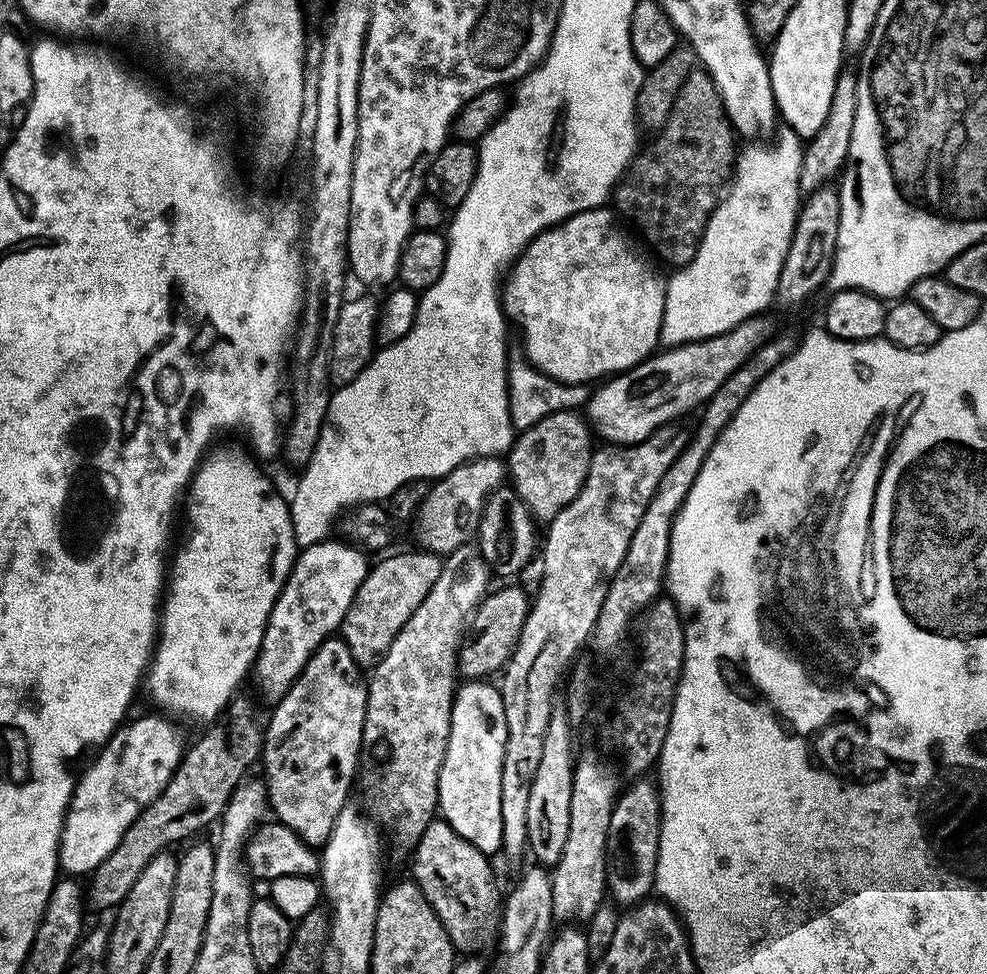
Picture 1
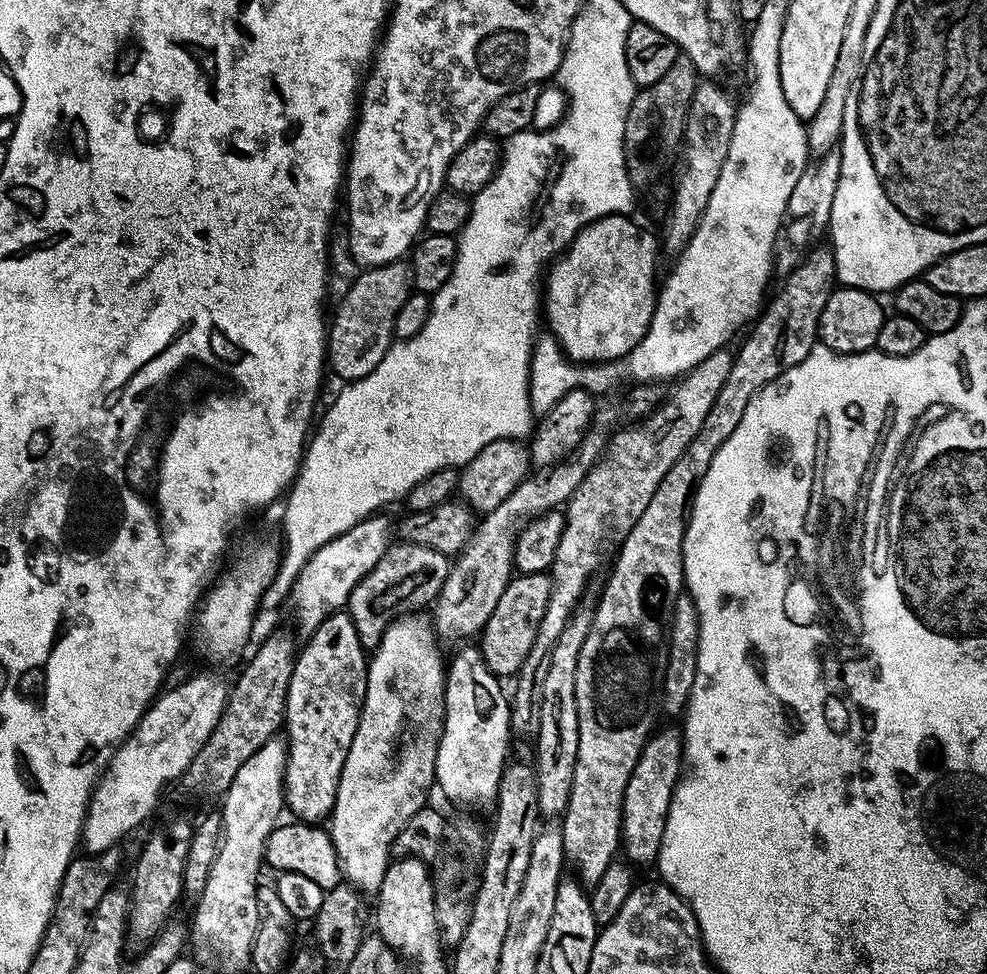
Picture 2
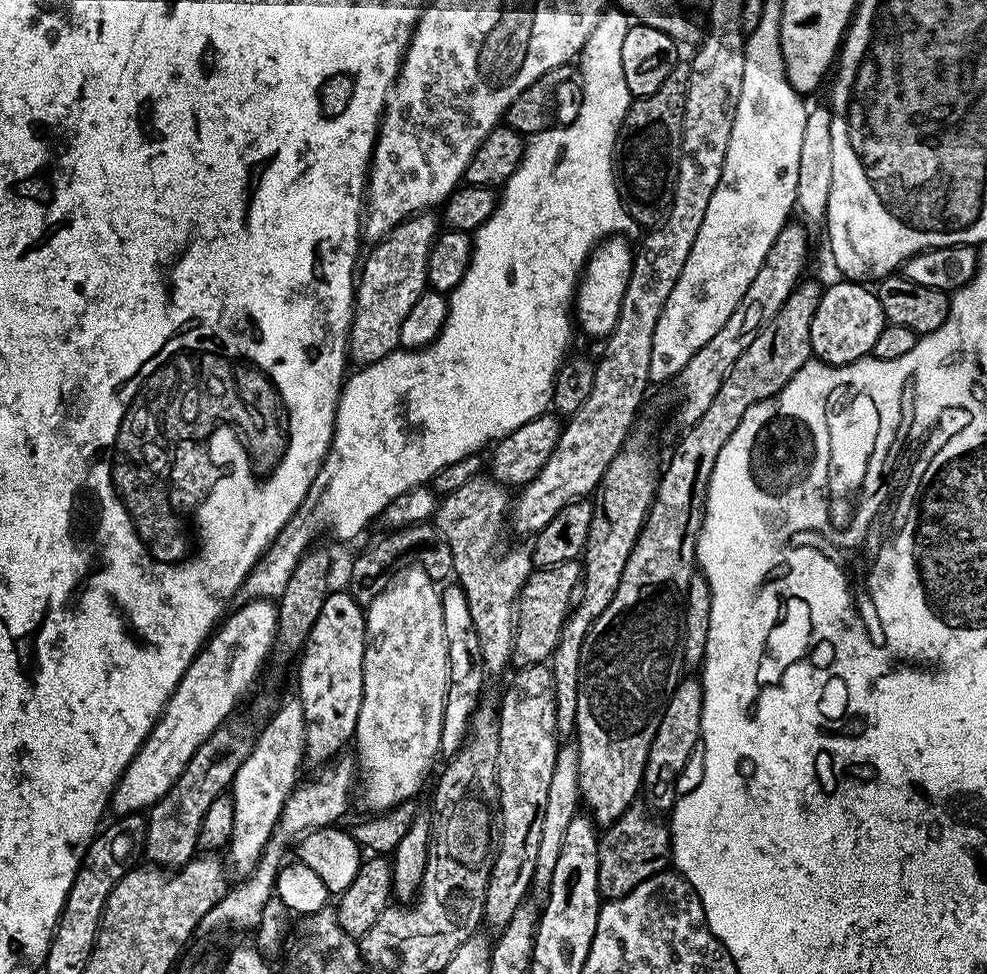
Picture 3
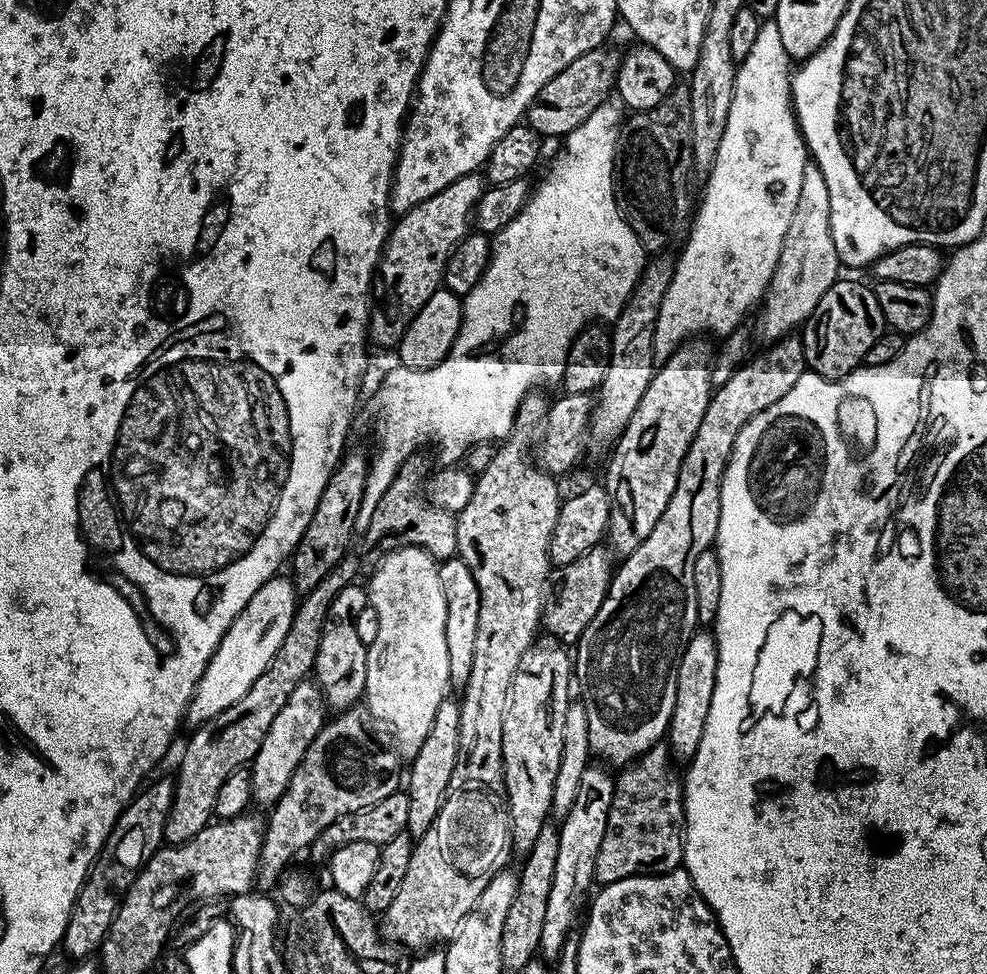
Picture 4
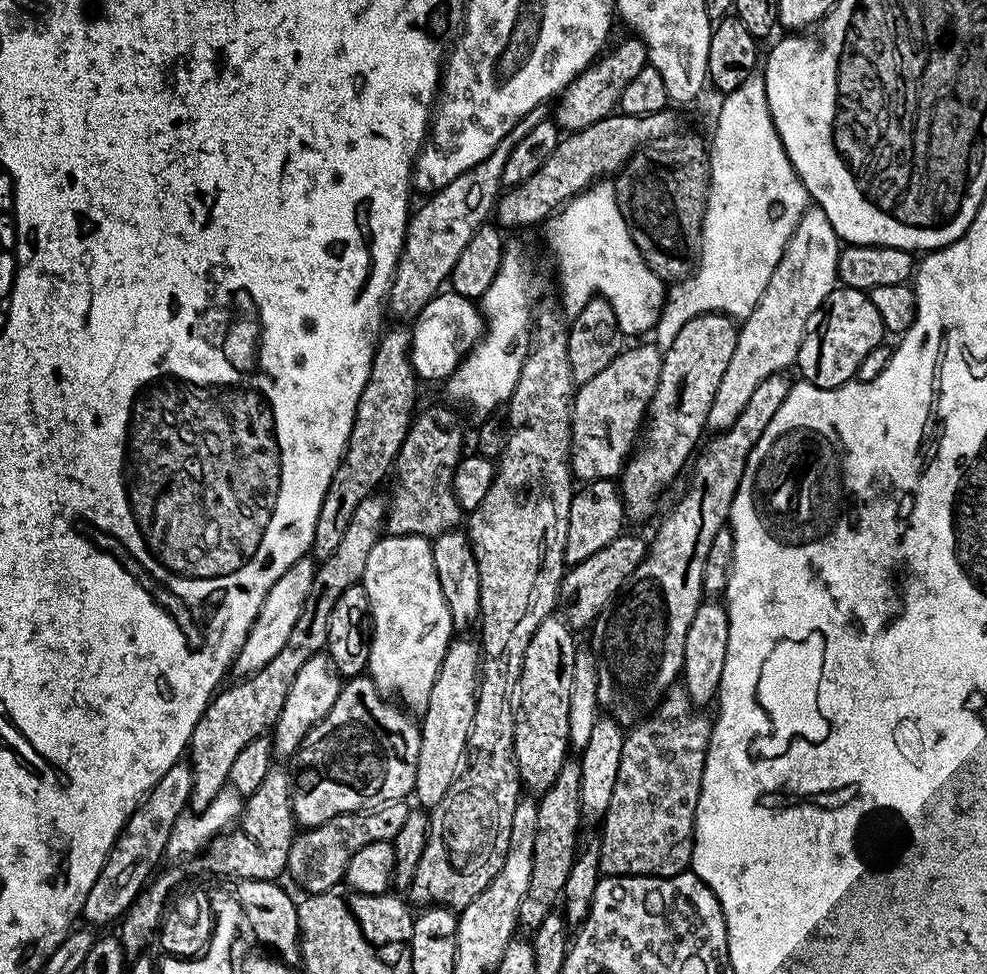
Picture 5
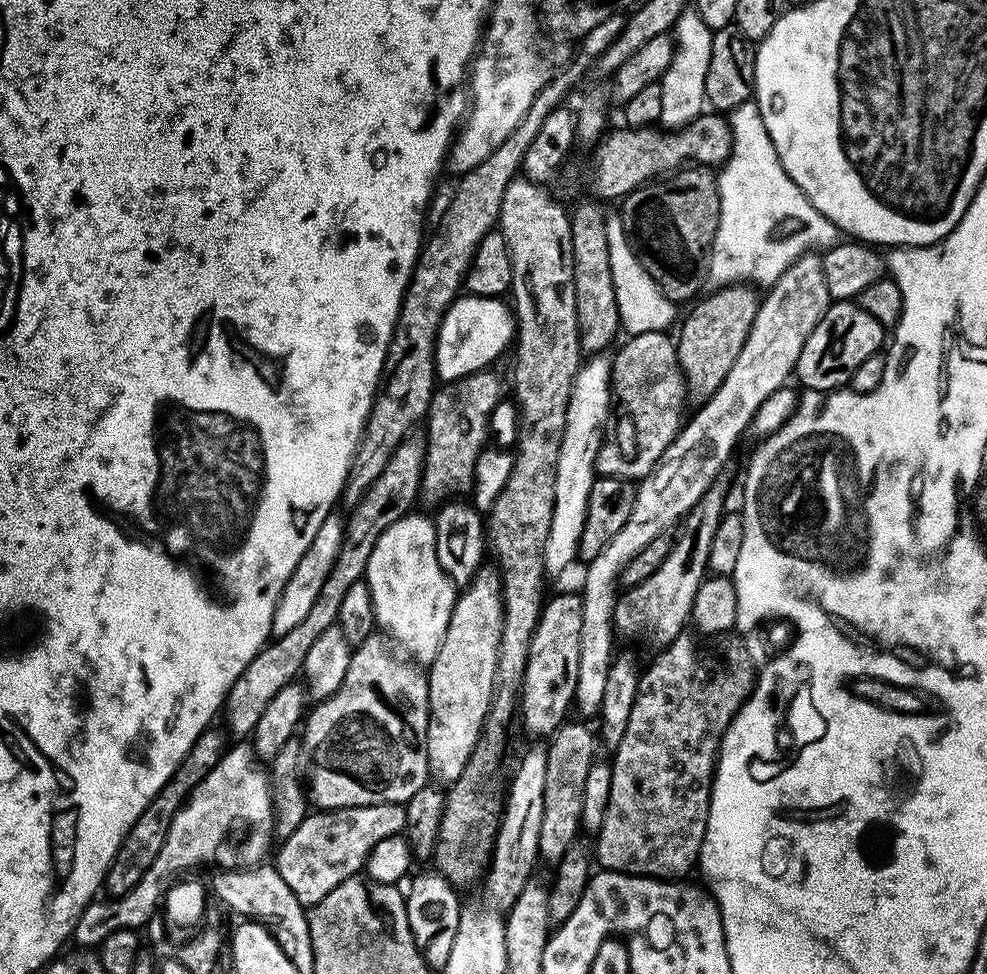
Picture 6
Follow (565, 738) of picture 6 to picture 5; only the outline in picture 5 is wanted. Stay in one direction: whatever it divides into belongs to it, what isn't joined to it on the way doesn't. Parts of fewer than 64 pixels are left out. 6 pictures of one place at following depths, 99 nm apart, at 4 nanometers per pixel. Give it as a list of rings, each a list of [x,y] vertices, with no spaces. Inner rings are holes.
[[[569,758],[564,761],[562,770],[558,770],[558,778],[554,778],[554,782],[550,782],[550,786],[538,796],[538,826],[534,834],[534,850],[532,851],[534,862],[530,865],[530,886],[526,886],[522,906],[518,906],[520,915],[518,924],[521,929],[535,930],[538,926],[542,926],[542,921],[550,913],[557,911],[561,903],[566,877],[570,874],[570,866],[574,866],[578,833],[581,831],[581,798],[580,761]]]

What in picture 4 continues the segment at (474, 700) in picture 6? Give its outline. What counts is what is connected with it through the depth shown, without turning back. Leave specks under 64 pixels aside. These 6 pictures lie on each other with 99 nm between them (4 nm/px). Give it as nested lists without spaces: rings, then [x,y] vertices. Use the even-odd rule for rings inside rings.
[[[445,698],[442,706],[438,706],[438,714],[434,714],[434,726],[430,726],[430,734],[426,734],[426,742],[422,742],[422,750],[411,757],[406,768],[406,791],[410,802],[407,833],[419,838],[434,826],[434,818],[438,818],[438,810],[444,801],[446,786],[450,786],[450,774],[454,774],[454,766],[458,758],[458,722],[460,721],[460,705],[455,699]]]

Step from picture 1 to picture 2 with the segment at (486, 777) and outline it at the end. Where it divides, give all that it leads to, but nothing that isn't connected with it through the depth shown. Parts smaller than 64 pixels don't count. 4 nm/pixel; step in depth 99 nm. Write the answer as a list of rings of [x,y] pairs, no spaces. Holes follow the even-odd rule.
[[[479,647],[464,648],[446,668],[444,678],[444,723],[436,746],[436,784],[456,804],[495,805],[500,780],[508,756],[508,736],[513,735],[512,709],[509,697],[504,696],[501,681],[486,666]]]

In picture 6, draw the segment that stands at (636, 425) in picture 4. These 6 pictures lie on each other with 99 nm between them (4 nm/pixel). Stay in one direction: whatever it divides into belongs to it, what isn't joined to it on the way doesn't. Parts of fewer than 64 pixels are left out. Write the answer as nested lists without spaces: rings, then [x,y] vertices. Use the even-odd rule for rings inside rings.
[[[747,283],[717,287],[705,300],[697,299],[691,305],[692,313],[685,318],[684,325],[683,320],[679,325],[676,353],[693,401],[703,402],[714,395],[722,386],[726,374],[730,374],[730,366],[738,362],[738,354],[742,354],[742,346],[760,309],[762,296],[755,291],[759,292]]]

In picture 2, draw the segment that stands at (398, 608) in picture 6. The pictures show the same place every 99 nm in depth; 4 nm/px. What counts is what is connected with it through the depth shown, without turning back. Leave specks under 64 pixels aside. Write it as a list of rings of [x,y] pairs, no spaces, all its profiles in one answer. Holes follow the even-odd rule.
[[[409,614],[399,616],[386,630],[386,634],[382,634],[380,645],[371,653],[368,661],[366,698],[358,718],[358,730],[354,730],[354,742],[350,742],[350,750],[346,754],[346,762],[342,766],[342,778],[338,782],[338,794],[330,813],[330,821],[332,820],[330,835],[334,842],[334,850],[338,854],[338,862],[340,863],[343,879],[364,894],[374,894],[382,886],[382,877],[386,875],[390,857],[392,856],[394,838],[398,838],[398,834],[404,829],[406,822],[410,822],[410,818],[414,818],[414,814],[418,814],[426,807],[429,803],[428,791],[434,788],[436,784],[436,746],[444,723],[444,678],[446,675],[446,660],[440,657],[439,646],[441,647],[438,643],[437,634],[432,627],[431,619],[427,615]],[[408,719],[412,719],[416,723],[416,729],[413,732],[408,729]]]

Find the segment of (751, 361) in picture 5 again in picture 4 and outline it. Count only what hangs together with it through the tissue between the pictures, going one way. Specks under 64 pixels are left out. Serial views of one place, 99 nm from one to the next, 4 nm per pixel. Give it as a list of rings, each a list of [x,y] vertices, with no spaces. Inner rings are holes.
[[[808,162],[802,170],[798,202],[794,205],[790,226],[786,226],[786,238],[782,238],[776,269],[762,298],[761,334],[768,342],[775,342],[799,329],[818,306],[822,294],[826,294],[826,290],[836,283],[841,272],[840,256],[836,253],[830,230],[830,190],[826,190],[826,178],[822,178],[820,167]]]

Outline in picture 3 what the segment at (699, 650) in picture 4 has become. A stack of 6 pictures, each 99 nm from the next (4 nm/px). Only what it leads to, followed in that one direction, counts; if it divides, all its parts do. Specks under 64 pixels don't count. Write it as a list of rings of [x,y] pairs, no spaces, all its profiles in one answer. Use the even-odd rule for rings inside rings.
[[[685,675],[676,683],[674,694],[670,694],[670,702],[666,702],[666,710],[662,714],[662,722],[658,722],[658,730],[654,734],[654,742],[650,742],[650,750],[646,758],[646,770],[642,785],[642,800],[653,813],[671,813],[673,804],[678,799],[676,779],[684,772],[692,751],[697,751],[700,744],[700,727],[702,726],[702,694],[704,688],[695,675]]]

